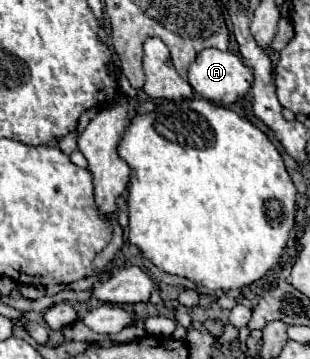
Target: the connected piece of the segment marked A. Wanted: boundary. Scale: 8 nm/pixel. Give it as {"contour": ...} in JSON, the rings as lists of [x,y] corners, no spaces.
{"contour":[[[208,48],[204,52],[200,52],[196,56],[196,60],[190,64],[188,68],[188,82],[192,86],[192,90],[210,100],[210,102],[216,102],[216,104],[222,104],[222,106],[228,106],[232,102],[236,102],[238,98],[242,98],[248,90],[250,90],[250,84],[252,84],[252,72],[248,66],[242,64],[240,60],[240,54],[234,54],[234,52],[220,52],[216,48]]]}

